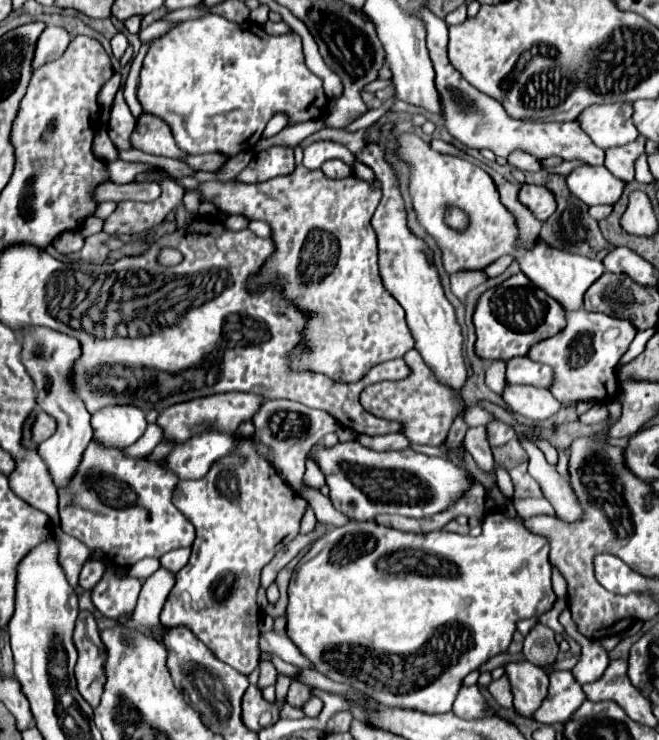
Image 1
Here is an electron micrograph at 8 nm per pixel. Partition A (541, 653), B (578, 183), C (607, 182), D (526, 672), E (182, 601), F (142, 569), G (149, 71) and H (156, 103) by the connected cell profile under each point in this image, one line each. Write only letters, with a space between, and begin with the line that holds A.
A
B C
D
E
F
G H

